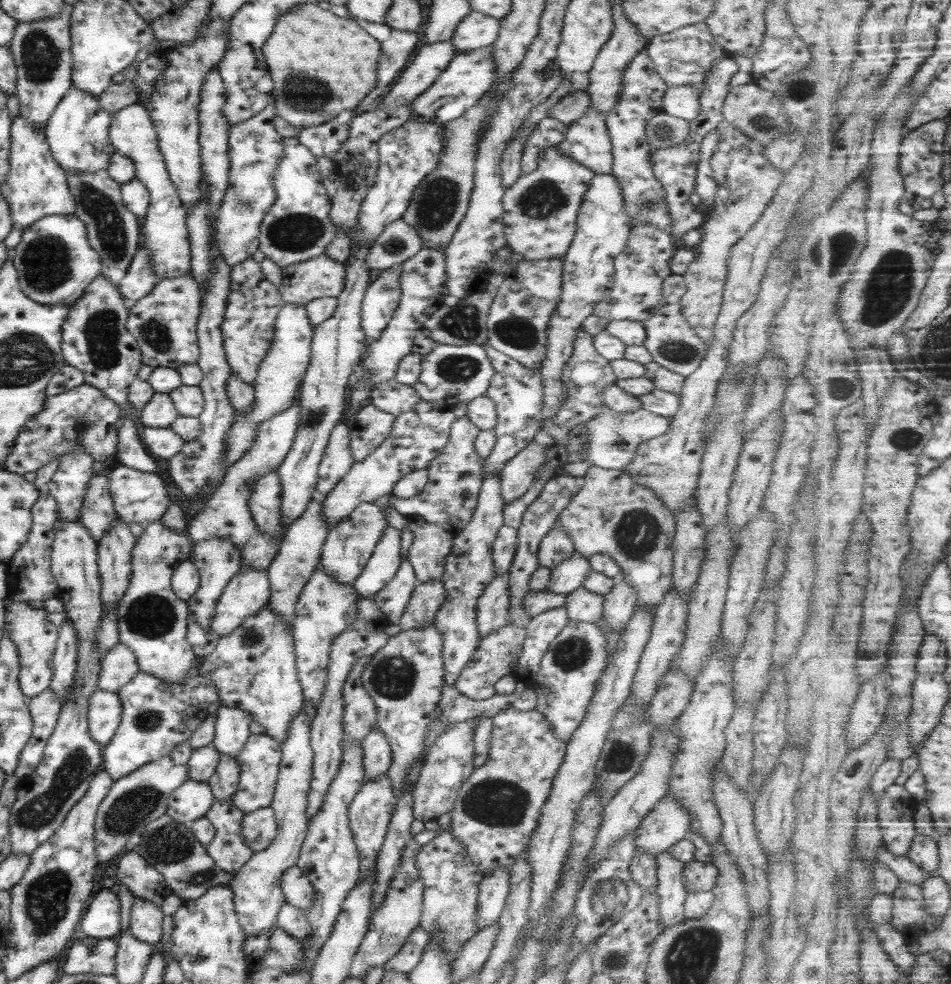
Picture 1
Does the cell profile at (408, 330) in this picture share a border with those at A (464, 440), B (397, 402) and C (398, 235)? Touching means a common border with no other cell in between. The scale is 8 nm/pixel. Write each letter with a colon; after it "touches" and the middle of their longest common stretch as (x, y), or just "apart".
A: apart
B: touches (381, 381)
C: touches (409, 257)

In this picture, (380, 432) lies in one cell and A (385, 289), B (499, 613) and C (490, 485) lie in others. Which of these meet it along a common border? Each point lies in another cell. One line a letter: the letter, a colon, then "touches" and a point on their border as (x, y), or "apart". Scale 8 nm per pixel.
A: apart
B: apart
C: apart

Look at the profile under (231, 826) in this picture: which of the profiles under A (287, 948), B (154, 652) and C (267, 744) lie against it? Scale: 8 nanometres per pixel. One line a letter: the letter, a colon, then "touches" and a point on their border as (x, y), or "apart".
A: apart
B: apart
C: touches (236, 807)

